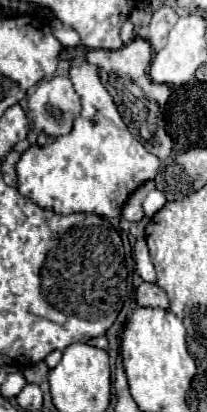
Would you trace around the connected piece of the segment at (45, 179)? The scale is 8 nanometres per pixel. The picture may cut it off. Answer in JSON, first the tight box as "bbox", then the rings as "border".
{"bbox":[16,59,160,217],"border":[[[86,59],[72,61],[70,81],[80,95],[82,111],[74,119],[74,127],[68,135],[60,135],[44,147],[32,145],[22,153],[22,159],[16,165],[18,191],[36,205],[56,213],[118,217],[130,193],[156,177],[160,159],[148,153],[142,143],[130,135],[114,99],[110,99],[110,93],[98,75],[98,67]]]}

